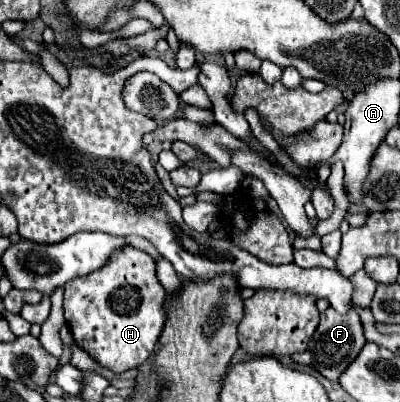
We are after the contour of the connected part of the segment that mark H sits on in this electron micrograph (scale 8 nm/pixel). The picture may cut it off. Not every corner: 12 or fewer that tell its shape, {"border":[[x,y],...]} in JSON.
{"border":[[133,246],[65,286],[65,322],[123,374],[155,350],[165,288]]}

